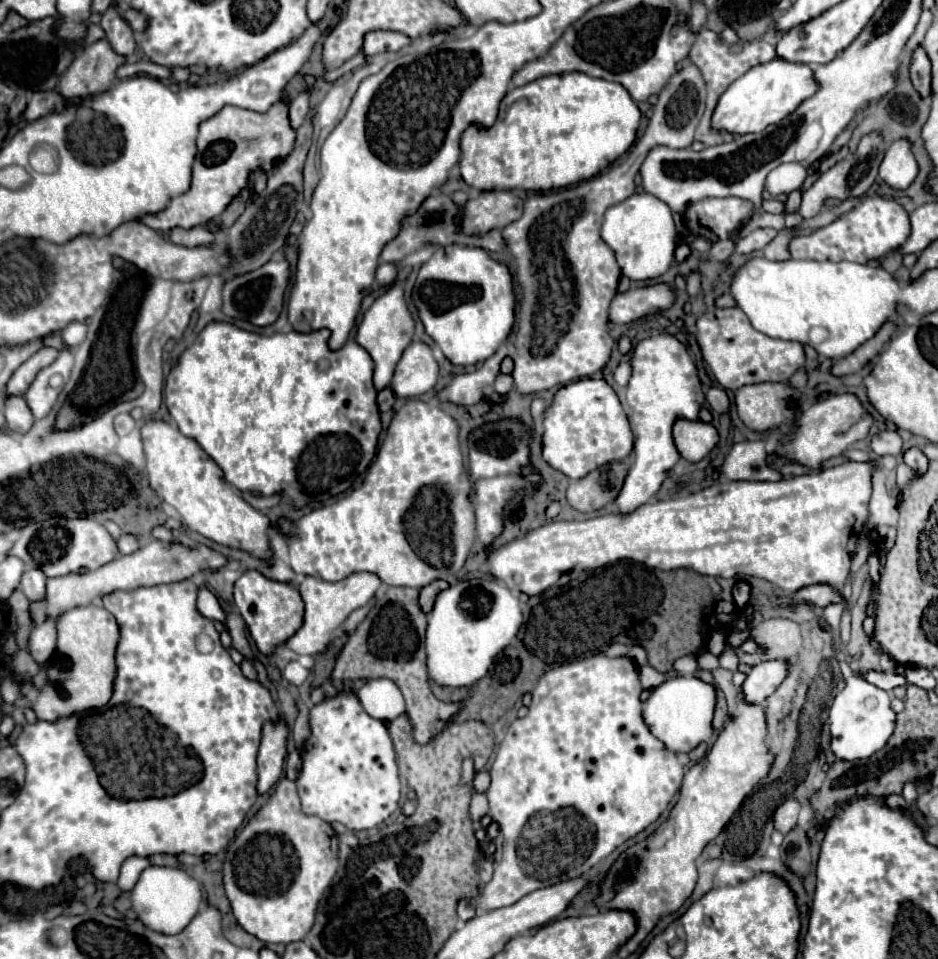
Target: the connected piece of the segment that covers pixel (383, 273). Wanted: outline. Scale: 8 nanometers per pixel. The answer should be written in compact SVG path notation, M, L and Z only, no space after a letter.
M381 264L379 270L377 270L377 280L387 286L387 284L391 284L391 282L395 280L395 274L397 274L395 266L391 266L391 264Z

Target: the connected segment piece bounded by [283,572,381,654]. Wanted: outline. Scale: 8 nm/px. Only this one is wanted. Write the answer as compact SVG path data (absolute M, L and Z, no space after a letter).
M369 572L351 574L341 582L325 582L325 580L319 580L315 576L307 576L299 584L299 592L301 592L301 598L305 602L303 626L283 646L293 650L295 654L321 654L321 652L325 652L333 632L347 620L347 616L353 610L371 602L375 598L379 586L381 586L381 580Z

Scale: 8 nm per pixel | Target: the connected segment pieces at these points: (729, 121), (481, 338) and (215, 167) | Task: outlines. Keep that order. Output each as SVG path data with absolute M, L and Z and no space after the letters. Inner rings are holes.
M773 60L767 64L753 66L721 94L711 116L711 128L715 132L729 132L733 136L763 132L769 124L775 124L789 116L807 96L813 96L815 92L817 84L813 80L813 72L805 64Z
M449 244L445 248L435 248L429 262L425 262L419 272L411 294L413 306L425 326L425 332L441 348L445 358L459 366L469 366L483 362L497 352L497 348L507 340L515 324L515 290L511 270L493 260L485 248L469 248L461 244Z
M281 100L275 102L265 114L235 106L223 106L215 116L203 120L199 124L197 156L189 192L171 198L167 208L157 214L147 214L139 222L153 230L167 232L175 226L193 228L219 216L233 200L233 196L241 188L245 188L247 178L253 170L257 170L259 166L269 170L275 158L287 158L287 154L293 150L295 130L289 126L287 110L289 106Z

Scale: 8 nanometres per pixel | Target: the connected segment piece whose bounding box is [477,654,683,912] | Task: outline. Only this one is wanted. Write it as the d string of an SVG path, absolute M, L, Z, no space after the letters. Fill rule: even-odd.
M601 654L585 658L585 660L573 660L569 664L561 664L549 672L545 672L539 678L537 688L533 690L533 702L529 706L529 712L525 718L517 718L501 746L499 752L495 756L495 762L491 766L491 786L487 790L487 798L489 798L489 816L501 824L501 834L505 836L505 844L503 844L503 860L501 860L501 868L493 872L493 878L481 888L479 892L479 900L477 900L477 910L481 912L489 912L495 908L503 908L503 906L511 906L517 900L521 900L523 896L527 896L533 890L539 888L547 888L559 882L567 882L573 878L579 878L583 872L587 872L589 868L593 868L595 864L599 864L605 856L609 856L617 846L621 846L625 840L633 838L635 834L641 832L641 828L647 828L649 824L653 824L669 806L671 798L677 794L681 780L683 780L683 766L677 762L675 752L671 752L669 748L665 748L665 744L661 740L657 740L651 730L647 728L647 724L643 722L643 708L641 708L641 696L643 688L639 682L639 670L635 666L633 660L621 656L621 658L605 658ZM561 808L573 808L577 812L557 812Z

